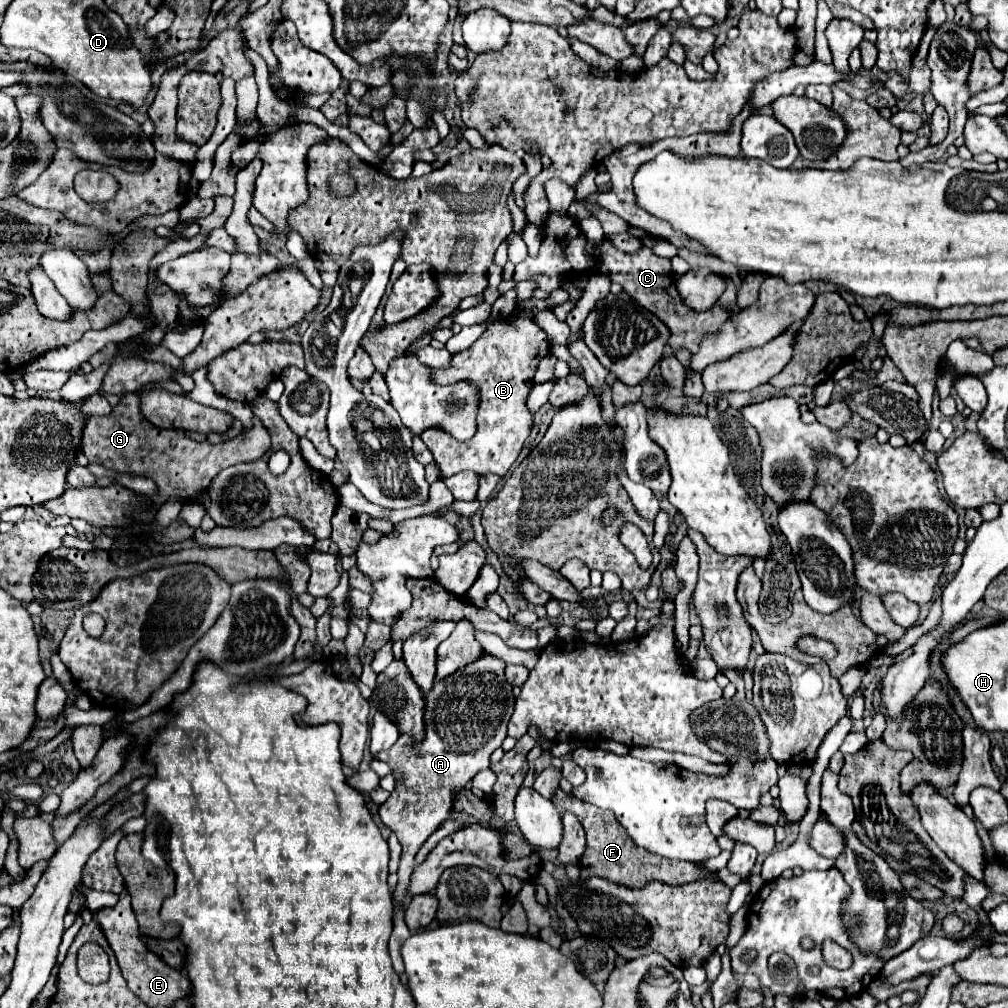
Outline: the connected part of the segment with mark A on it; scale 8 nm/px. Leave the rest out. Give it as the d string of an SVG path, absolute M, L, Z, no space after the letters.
M482 653L482 659L468 663L466 667L460 667L454 675L448 675L446 679L434 681L432 689L426 693L426 707L424 707L424 723L426 723L426 735L422 743L414 743L410 735L400 735L394 747L380 751L374 755L374 759L386 761L390 767L400 767L402 779L396 781L396 791L378 807L378 817L380 821L392 829L392 833L398 837L402 845L402 859L400 859L400 869L398 869L398 885L396 885L396 901L398 903L408 903L408 883L410 875L416 867L416 853L422 847L422 843L436 831L436 827L448 819L454 807L454 795L482 769L490 767L490 755L502 745L506 739L506 725L512 717L514 711L514 695L512 695L512 685L504 677L506 663L490 653Z

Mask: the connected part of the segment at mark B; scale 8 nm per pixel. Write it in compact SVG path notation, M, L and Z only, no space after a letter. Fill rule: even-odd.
M514 317L490 323L486 331L472 343L472 347L452 355L448 367L430 369L430 379L434 385L468 383L478 389L480 399L476 413L478 431L472 439L456 441L440 427L428 429L420 435L434 455L442 479L452 477L460 471L474 471L478 475L496 473L500 477L506 475L532 429L534 417L526 409L526 397L530 393L530 379L534 377L544 351L550 351L548 347L548 335L530 317Z

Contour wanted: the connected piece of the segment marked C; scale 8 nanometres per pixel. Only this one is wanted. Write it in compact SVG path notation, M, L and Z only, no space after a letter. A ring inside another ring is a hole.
M604 241L596 247L596 255L602 263L606 263L610 267L612 283L622 285L622 289L628 295L632 295L650 313L658 315L658 319L662 319L662 323L666 323L666 327L670 327L668 347L672 347L674 353L678 349L688 349L690 353L698 351L698 343L700 343L702 335L718 331L720 325L728 319L728 311L724 307L720 307L718 303L714 307L710 307L710 311L704 311L704 313L698 313L698 311L692 311L690 307L686 307L686 303L682 303L682 299L676 291L670 259L656 257L652 253L652 249L648 249L648 247L642 247L640 251L634 251L634 253L624 253L624 251L616 249L614 245L610 245L608 241Z

